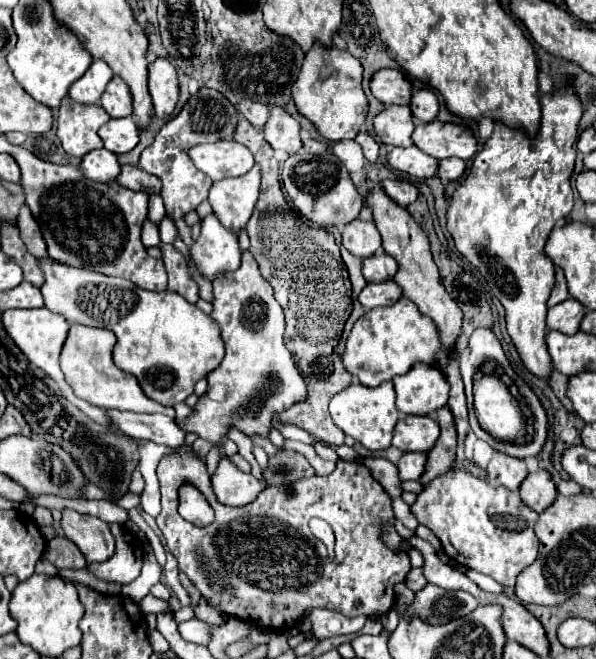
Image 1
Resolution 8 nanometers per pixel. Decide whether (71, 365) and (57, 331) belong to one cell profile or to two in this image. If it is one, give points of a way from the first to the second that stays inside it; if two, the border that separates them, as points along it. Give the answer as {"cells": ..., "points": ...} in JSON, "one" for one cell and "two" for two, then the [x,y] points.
{"cells":"two","points":[[71,324],[68,338],[62,347],[59,358],[59,364],[66,383],[72,388],[76,397],[105,410]]}

